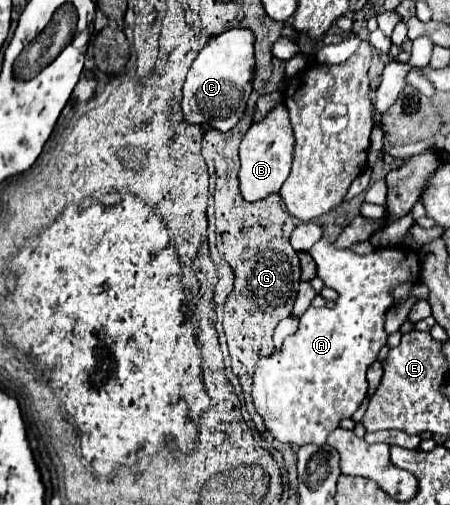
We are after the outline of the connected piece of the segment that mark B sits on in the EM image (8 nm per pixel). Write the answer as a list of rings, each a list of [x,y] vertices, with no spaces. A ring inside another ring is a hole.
[[[283,103],[277,105],[273,111],[269,111],[265,119],[251,125],[251,129],[245,133],[239,147],[241,195],[247,201],[259,201],[281,189],[281,185],[285,183],[291,171],[293,145],[295,145],[295,139],[293,139],[293,129],[289,123],[289,111]]]

